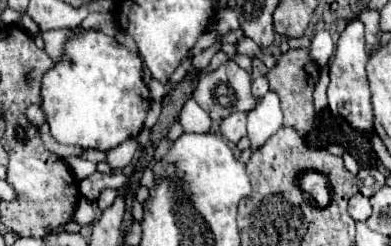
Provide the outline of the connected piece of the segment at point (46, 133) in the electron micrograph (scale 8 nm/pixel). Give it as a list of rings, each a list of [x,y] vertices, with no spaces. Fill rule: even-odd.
[[[42,124],[40,126],[40,136],[42,136],[42,142],[44,142],[44,146],[52,152],[52,154],[56,154],[56,156],[60,156],[60,158],[68,158],[68,156],[80,156],[84,150],[80,148],[80,146],[66,146],[66,144],[58,144],[52,136],[50,136],[50,130],[48,130],[48,124]]]

